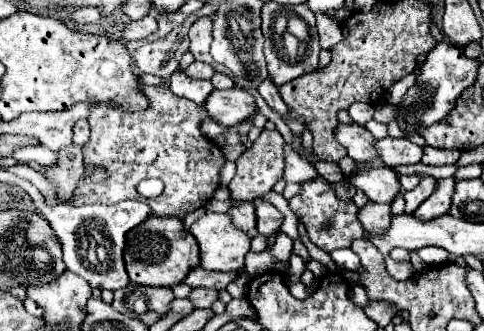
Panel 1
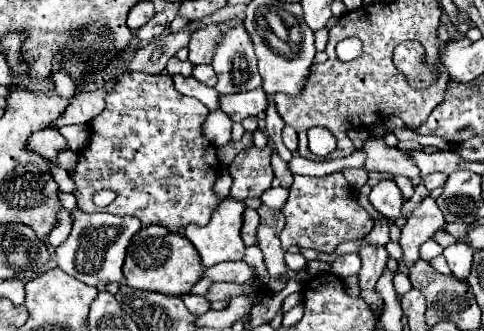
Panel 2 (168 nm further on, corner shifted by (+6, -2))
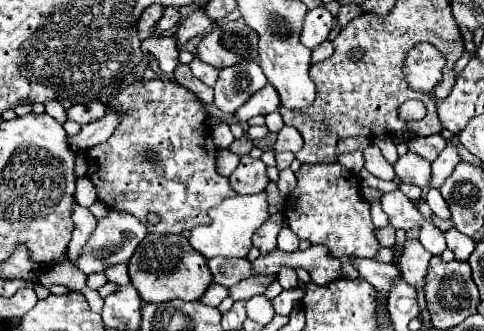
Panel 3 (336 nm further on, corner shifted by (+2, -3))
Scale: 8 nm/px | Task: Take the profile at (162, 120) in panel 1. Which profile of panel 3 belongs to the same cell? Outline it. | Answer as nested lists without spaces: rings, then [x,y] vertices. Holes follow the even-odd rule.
[[[162,79],[136,81],[120,91],[112,103],[120,105],[124,113],[122,123],[106,143],[88,149],[88,177],[98,189],[98,199],[110,205],[110,209],[132,213],[146,223],[150,233],[182,233],[184,229],[208,223],[208,209],[236,195],[228,179],[216,171],[216,145],[212,143],[208,125],[204,125],[206,109],[188,89]],[[150,211],[160,215],[158,225],[146,221]]]

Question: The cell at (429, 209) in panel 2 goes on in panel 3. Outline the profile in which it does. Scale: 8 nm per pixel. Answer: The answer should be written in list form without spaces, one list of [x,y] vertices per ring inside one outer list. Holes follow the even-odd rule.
[[[406,241],[404,253],[400,259],[402,279],[414,289],[424,289],[430,259],[432,259],[432,255],[420,245],[420,241]]]

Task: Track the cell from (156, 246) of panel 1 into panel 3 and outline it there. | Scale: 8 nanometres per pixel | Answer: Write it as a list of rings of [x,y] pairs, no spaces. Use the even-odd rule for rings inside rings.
[[[148,233],[134,251],[128,263],[128,271],[132,285],[138,289],[144,303],[164,303],[172,299],[196,301],[206,293],[208,285],[212,283],[212,273],[206,265],[206,259],[196,253],[188,239],[182,235]]]

